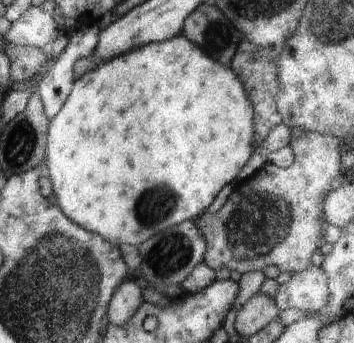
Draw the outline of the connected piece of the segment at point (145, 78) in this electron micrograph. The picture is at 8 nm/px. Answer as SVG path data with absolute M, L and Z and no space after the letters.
M181 33L170 40L146 44L146 46L134 48L132 52L104 60L102 64L98 64L75 80L66 102L62 104L58 114L49 120L43 170L52 184L52 199L56 204L54 198L58 198L58 206L69 220L86 228L88 232L100 234L104 241L108 240L108 243L116 247L122 244L139 247L144 240L152 238L154 234L159 234L186 220L195 220L205 213L215 200L216 194L240 174L242 166L252 156L255 116L256 113L246 96L242 82L230 67L222 66L218 60L210 58L200 46L190 42Z

